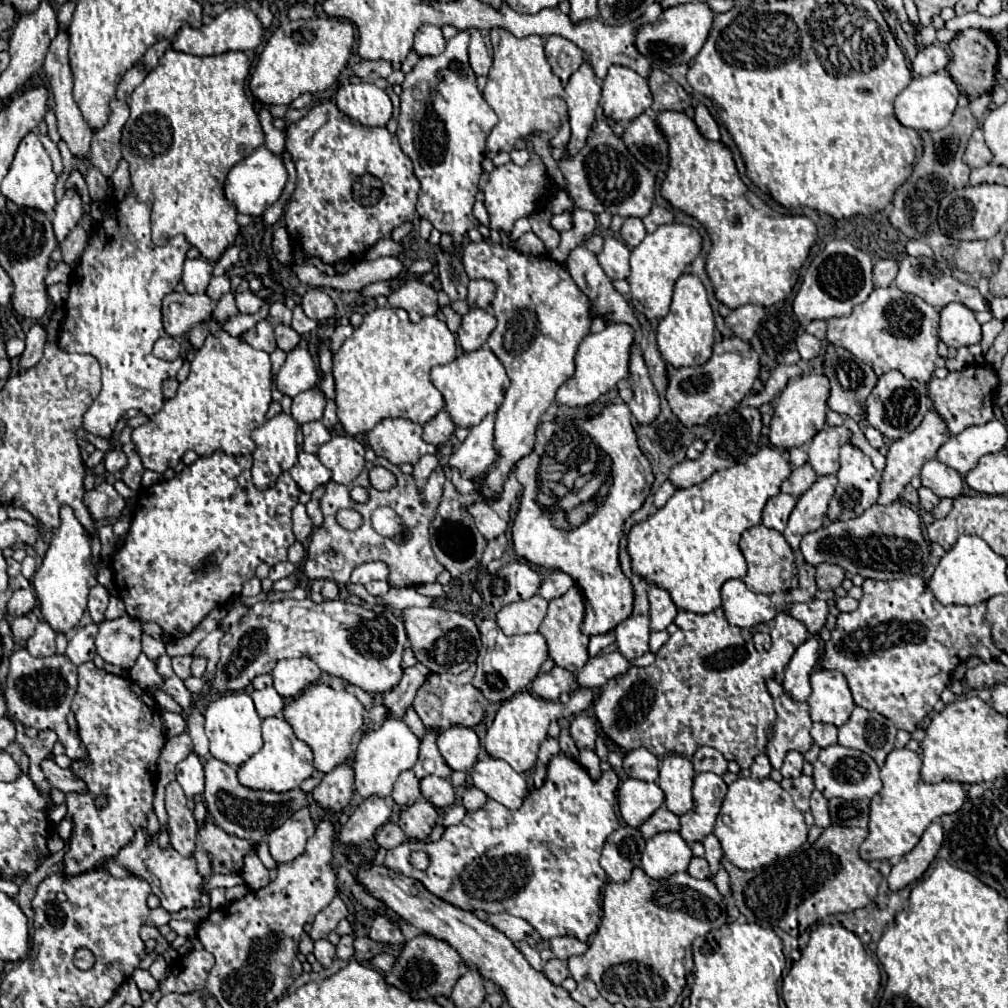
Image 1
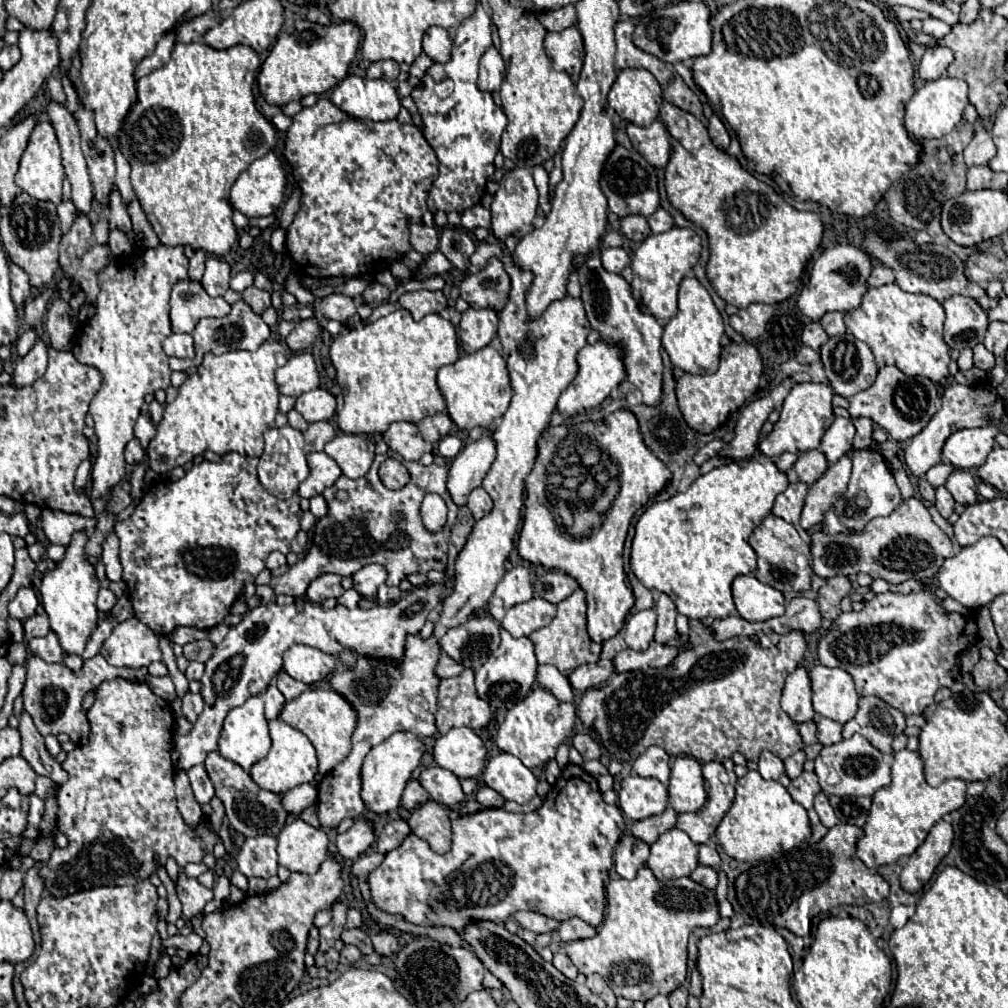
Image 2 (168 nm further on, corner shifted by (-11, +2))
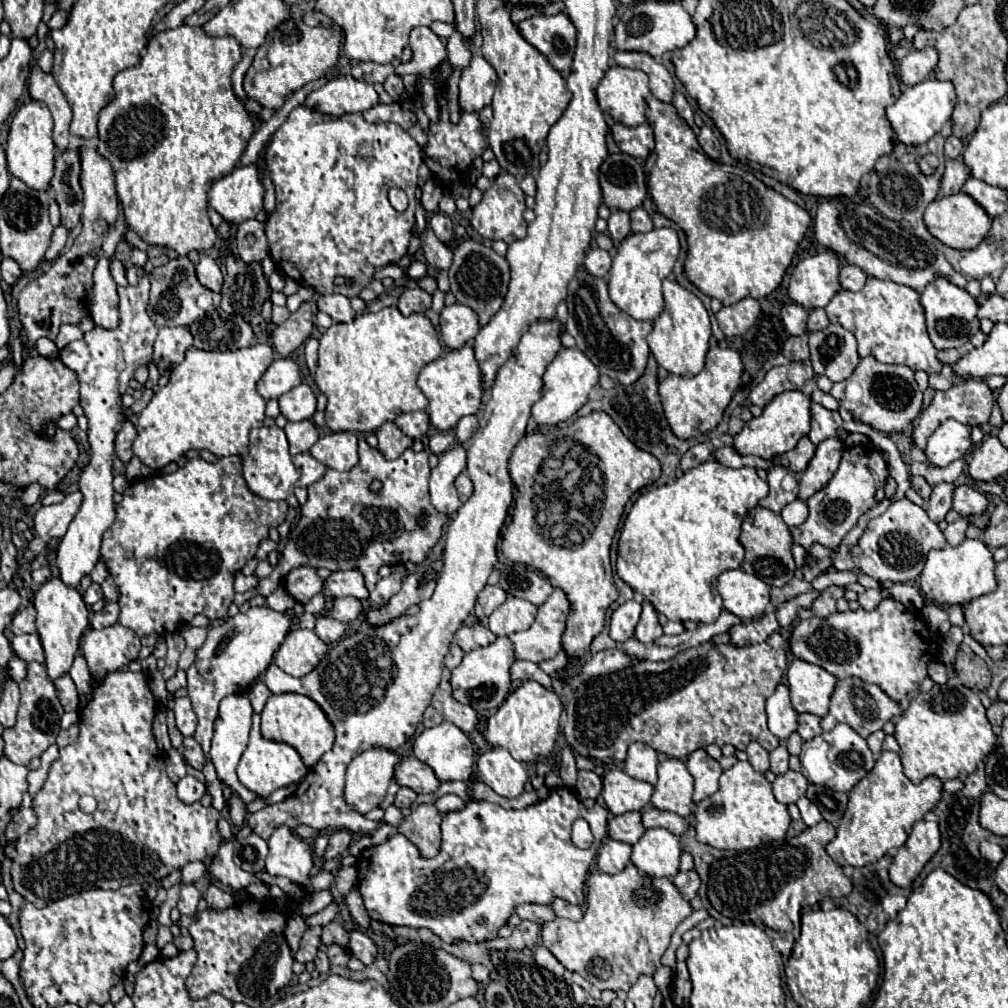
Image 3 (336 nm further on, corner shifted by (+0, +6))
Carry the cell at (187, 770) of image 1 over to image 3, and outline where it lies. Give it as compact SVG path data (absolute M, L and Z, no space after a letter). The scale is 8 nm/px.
M186 775L176 783L176 791L178 791L180 801L194 803L194 801L200 801L200 797L206 793L206 785L200 783L196 777Z

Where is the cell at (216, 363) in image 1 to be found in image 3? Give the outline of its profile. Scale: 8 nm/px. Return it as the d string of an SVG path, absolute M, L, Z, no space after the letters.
M266 343L226 353L188 349L186 359L172 369L168 383L140 413L136 423L138 437L132 445L134 455L152 469L162 469L164 465L178 461L190 449L208 449L216 457L246 457L248 433L254 427L262 427L264 421L264 399L278 399L300 383L296 361L272 359L272 347Z

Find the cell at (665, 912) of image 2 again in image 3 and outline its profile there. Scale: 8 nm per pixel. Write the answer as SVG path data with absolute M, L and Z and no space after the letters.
M630 863L626 869L618 875L608 875L608 873L592 873L588 877L588 895L586 895L586 911L580 921L568 923L568 919L556 917L554 921L546 921L542 925L542 943L558 961L568 969L580 973L586 981L590 981L598 989L624 989L628 991L638 975L646 973L652 975L660 967L660 957L666 951L670 943L670 935L674 929L692 913L692 907L688 901L682 899L680 891L670 879L652 879L652 877L642 877L638 875L636 867Z

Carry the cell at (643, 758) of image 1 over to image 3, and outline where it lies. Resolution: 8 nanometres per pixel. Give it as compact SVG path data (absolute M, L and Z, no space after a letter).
M632 743L628 747L628 759L624 761L624 771L630 773L630 777L638 777L640 781L654 785L656 767L658 767L658 755L650 745Z

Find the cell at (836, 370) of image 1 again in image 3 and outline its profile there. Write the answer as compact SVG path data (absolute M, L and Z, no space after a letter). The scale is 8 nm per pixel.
M828 325L810 335L812 367L816 375L826 375L832 381L848 379L860 357L856 353L856 339L842 325Z

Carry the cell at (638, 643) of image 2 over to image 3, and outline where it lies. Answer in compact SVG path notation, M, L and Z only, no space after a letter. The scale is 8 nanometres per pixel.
M634 599L620 605L610 619L610 637L614 641L628 641L634 635L634 629L638 625L640 611L642 611L642 605Z

